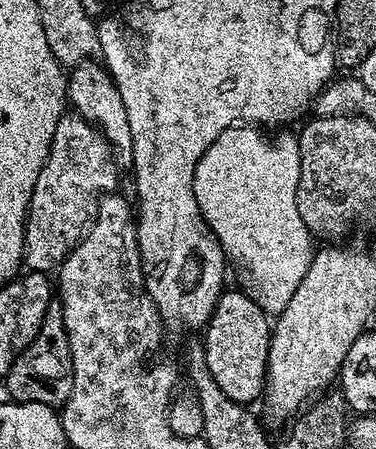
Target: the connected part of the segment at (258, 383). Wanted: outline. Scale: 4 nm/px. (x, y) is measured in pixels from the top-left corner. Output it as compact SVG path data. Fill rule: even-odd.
M243 290L220 293L209 318L205 334L204 361L208 364L214 382L238 404L251 405L251 400L259 401L264 390L264 381L268 374L268 341L270 339L270 317L263 312L248 293Z

